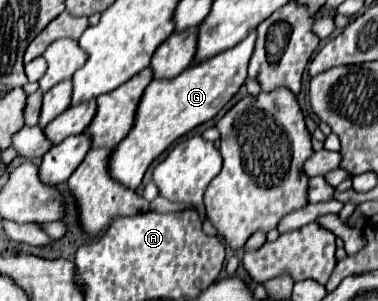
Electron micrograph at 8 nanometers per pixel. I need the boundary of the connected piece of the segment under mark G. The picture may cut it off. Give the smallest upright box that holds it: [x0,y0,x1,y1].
[109,31,255,189]

